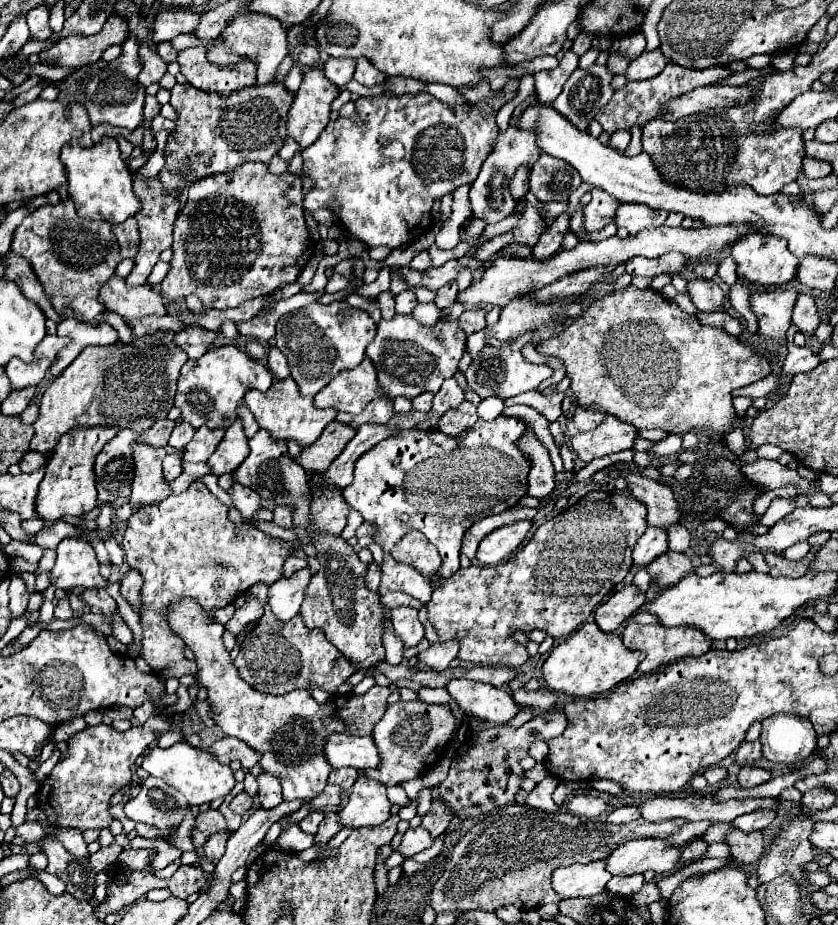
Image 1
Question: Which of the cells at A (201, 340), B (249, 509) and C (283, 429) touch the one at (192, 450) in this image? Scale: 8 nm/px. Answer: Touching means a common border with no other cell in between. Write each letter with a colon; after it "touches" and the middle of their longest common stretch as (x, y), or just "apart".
A: apart
B: apart
C: apart

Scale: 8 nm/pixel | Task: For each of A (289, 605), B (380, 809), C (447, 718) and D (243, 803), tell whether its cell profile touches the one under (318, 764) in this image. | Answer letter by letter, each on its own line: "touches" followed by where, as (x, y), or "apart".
A: apart
B: apart
C: touches (379, 719)
D: apart

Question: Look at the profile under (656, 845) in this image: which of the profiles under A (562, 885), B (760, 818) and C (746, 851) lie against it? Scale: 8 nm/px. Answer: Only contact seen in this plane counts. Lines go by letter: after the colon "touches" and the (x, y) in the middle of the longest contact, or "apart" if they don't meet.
A: touches (606, 868)
B: apart
C: apart

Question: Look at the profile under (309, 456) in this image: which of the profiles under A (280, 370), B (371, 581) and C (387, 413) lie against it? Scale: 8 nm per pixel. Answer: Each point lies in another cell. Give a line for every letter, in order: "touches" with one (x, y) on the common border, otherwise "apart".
A: apart
B: apart
C: touches (345, 424)

